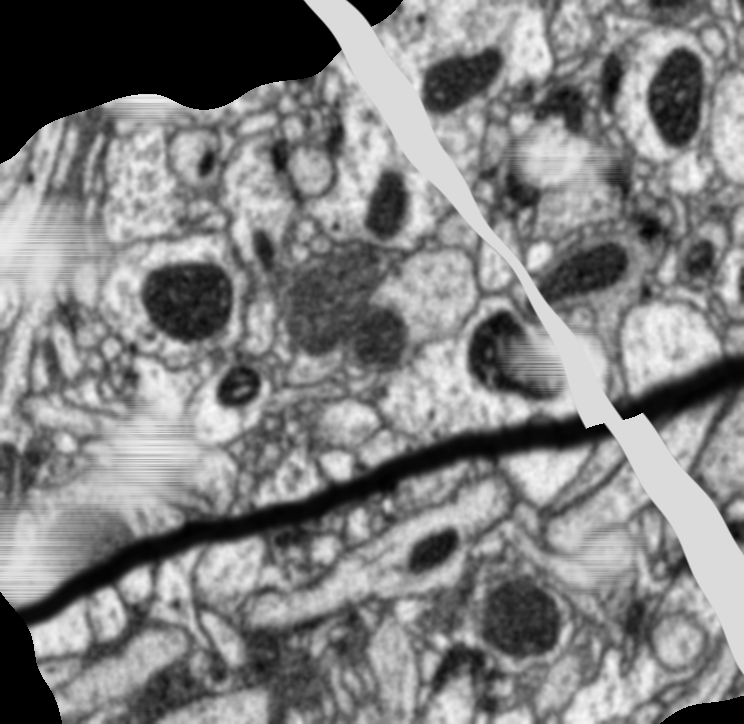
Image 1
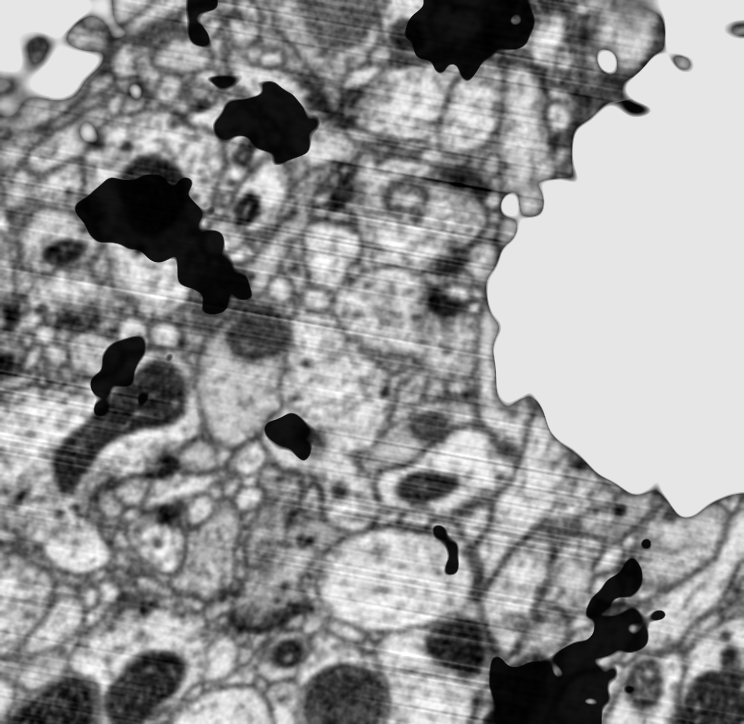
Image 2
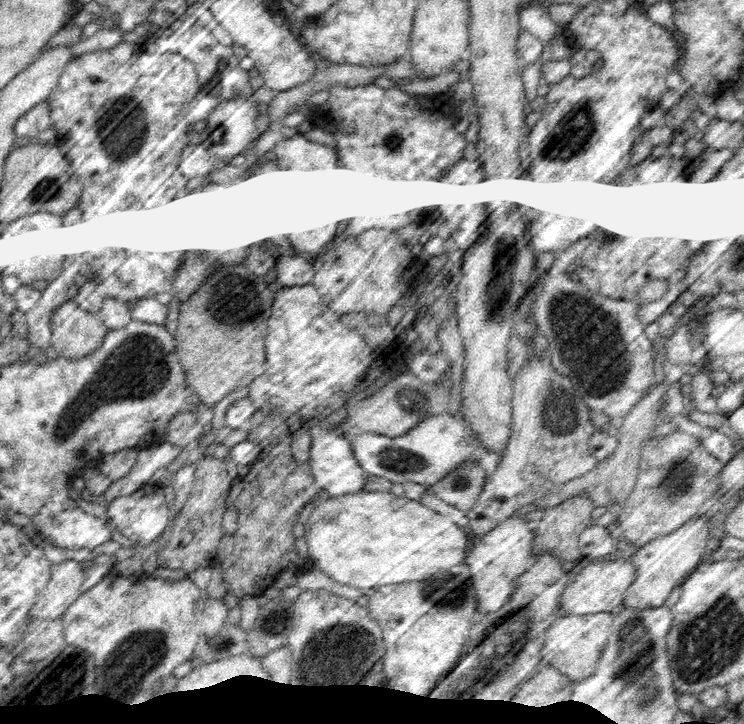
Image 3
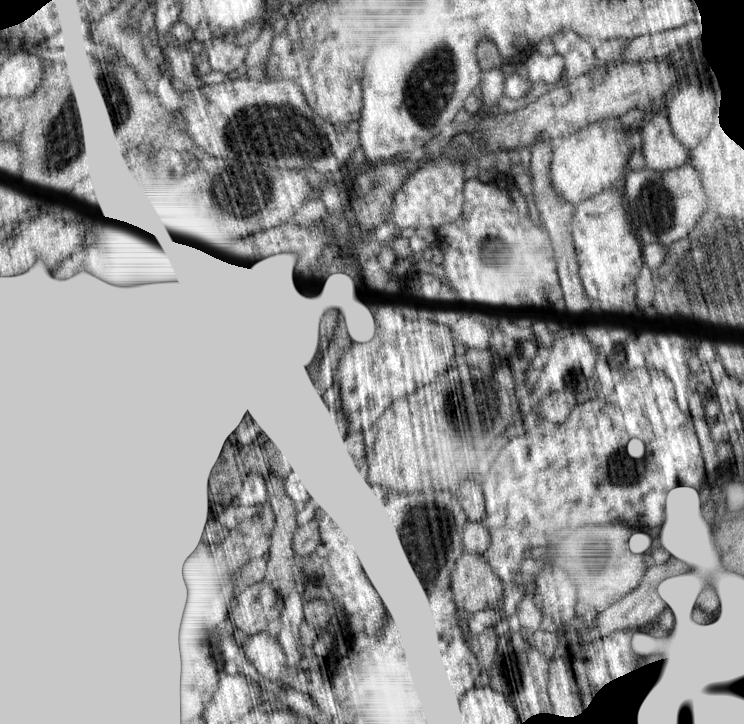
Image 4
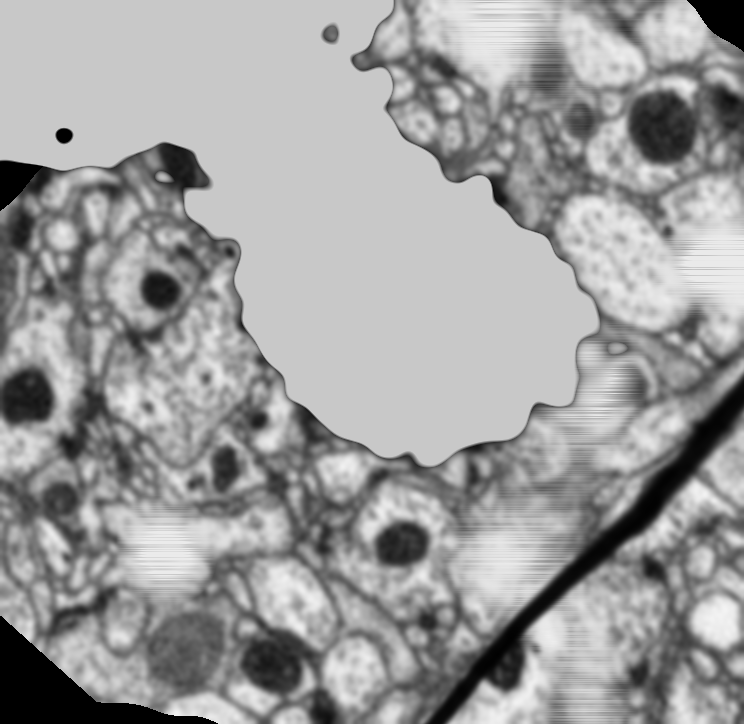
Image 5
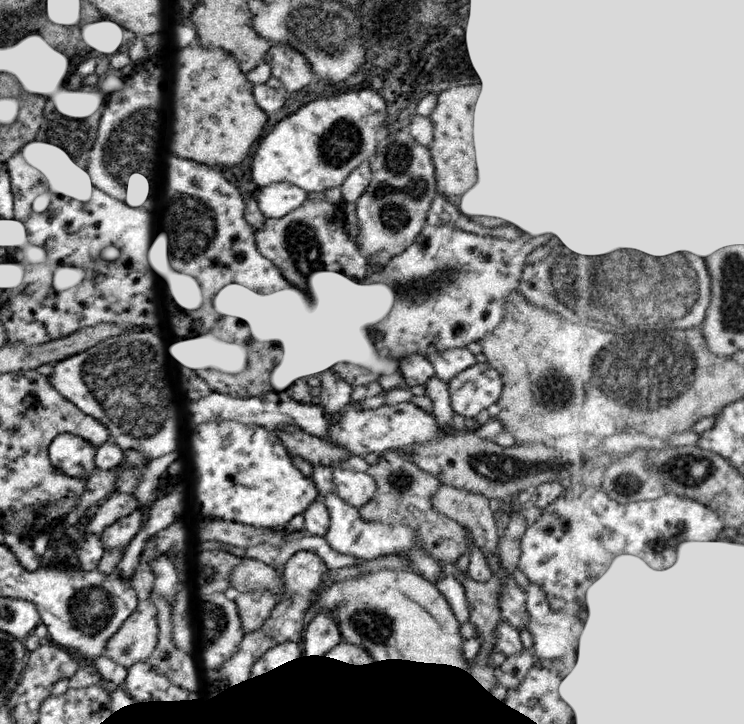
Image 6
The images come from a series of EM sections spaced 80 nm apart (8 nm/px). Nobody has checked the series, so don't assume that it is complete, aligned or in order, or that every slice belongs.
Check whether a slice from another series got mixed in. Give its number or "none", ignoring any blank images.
6

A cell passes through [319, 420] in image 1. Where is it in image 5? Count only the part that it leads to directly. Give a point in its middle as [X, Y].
[343, 474]

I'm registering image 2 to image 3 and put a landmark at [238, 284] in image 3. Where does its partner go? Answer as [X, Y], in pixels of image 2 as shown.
[260, 307]

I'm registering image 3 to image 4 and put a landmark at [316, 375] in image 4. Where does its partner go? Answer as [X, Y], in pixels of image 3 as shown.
[322, 421]

